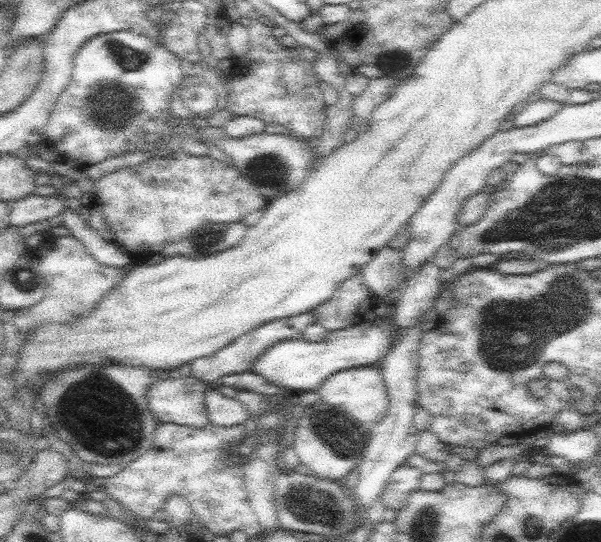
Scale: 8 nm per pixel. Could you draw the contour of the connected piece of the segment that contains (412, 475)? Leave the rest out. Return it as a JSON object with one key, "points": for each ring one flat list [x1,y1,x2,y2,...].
{"points":[[404,463,400,468,396,468,382,491,383,504,386,508,399,511,399,508,407,503,410,493,421,488,424,478,423,472,415,466]]}

